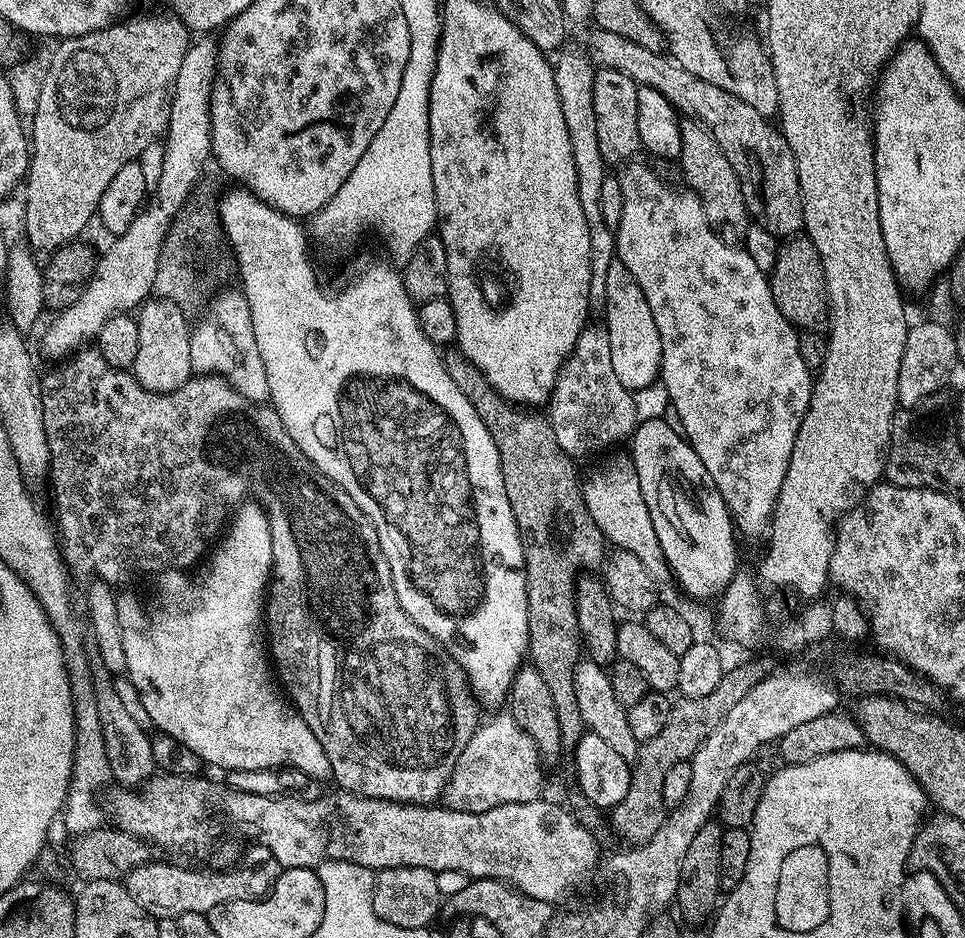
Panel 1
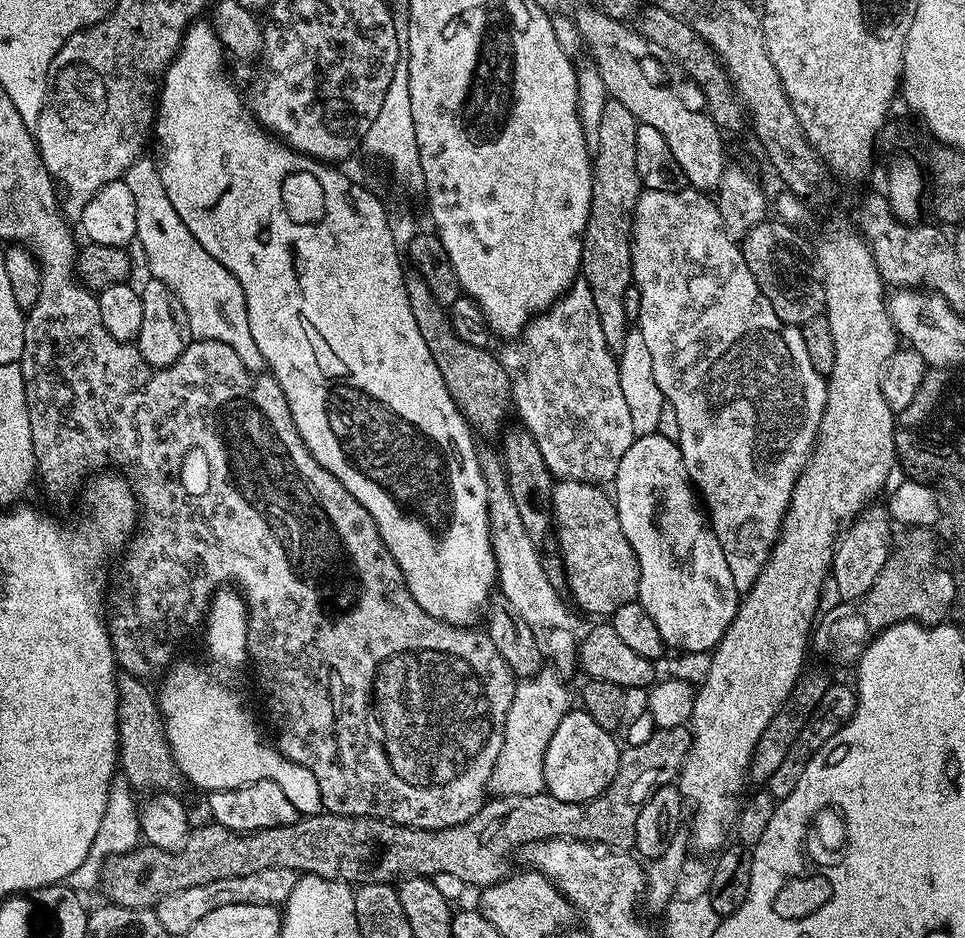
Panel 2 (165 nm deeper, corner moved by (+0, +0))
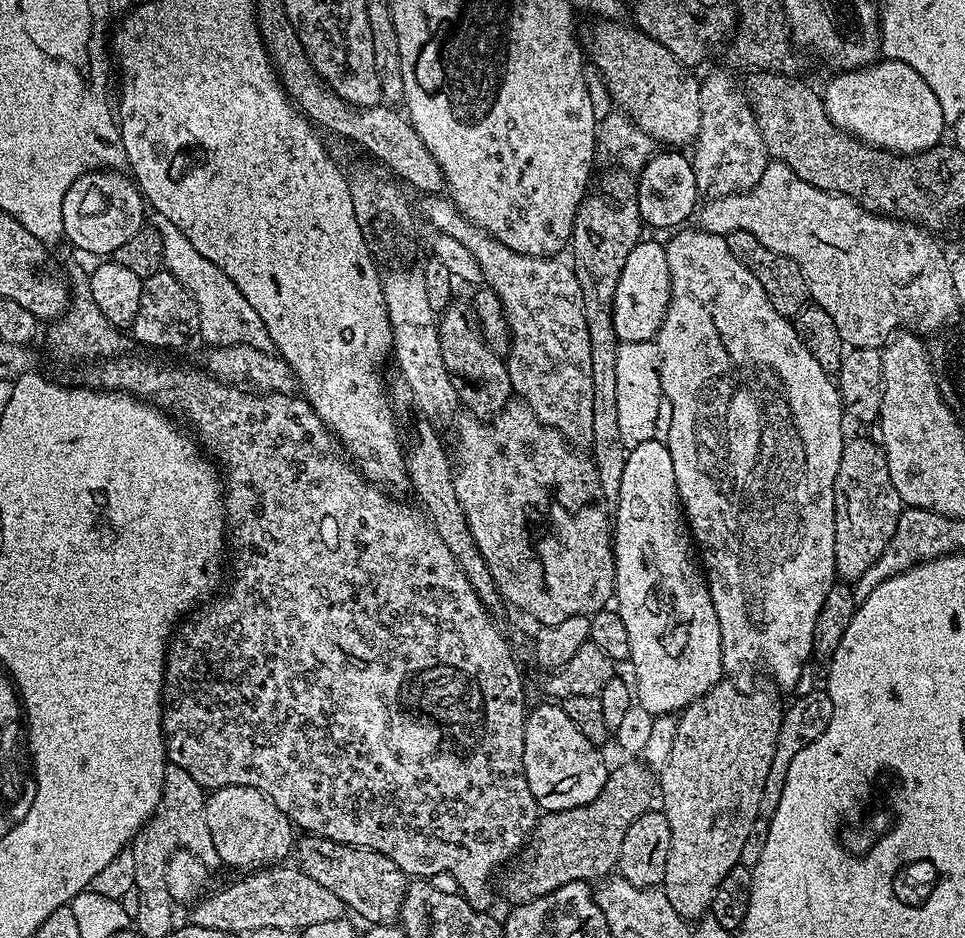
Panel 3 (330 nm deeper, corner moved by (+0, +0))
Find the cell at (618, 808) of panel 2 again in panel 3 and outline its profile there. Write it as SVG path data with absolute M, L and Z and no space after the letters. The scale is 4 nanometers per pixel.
M640 762L620 764L617 768L615 765L608 773L606 786L602 786L602 794L598 794L594 802L561 812L544 812L536 821L530 843L519 857L520 868L504 880L505 898L512 900L513 905L525 904L570 882L593 882L607 877L611 873L608 871L620 863L622 838L626 838L630 822L649 811L651 804L648 803L654 800L654 776L647 771L651 772Z

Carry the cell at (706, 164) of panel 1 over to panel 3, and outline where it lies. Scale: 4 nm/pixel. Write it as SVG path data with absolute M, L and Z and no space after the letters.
M600 22L592 32L592 41L586 44L586 52L596 63L599 79L604 81L612 95L612 103L624 115L629 116L638 127L660 146L691 145L700 132L700 80L692 77L689 65L678 62L666 46L654 38L641 34L633 27L623 28L620 22Z

